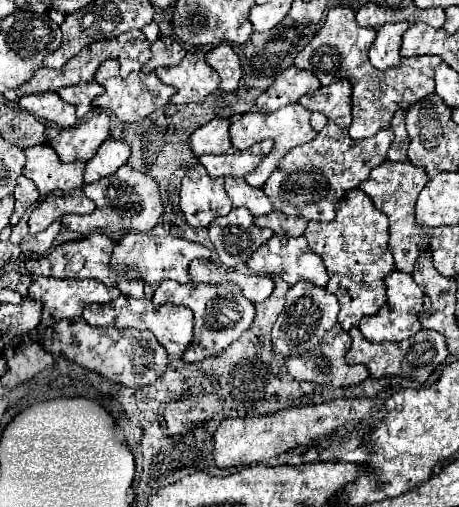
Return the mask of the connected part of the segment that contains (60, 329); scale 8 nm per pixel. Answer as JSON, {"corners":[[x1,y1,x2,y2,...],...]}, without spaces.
{"corners":[[75,317,69,321,59,321,47,329,43,337,43,347,51,351,51,347,59,349,71,361,111,379,125,387,145,387,153,383,167,369,167,353,161,349,153,333,135,331,135,329,89,329,83,317]]}

